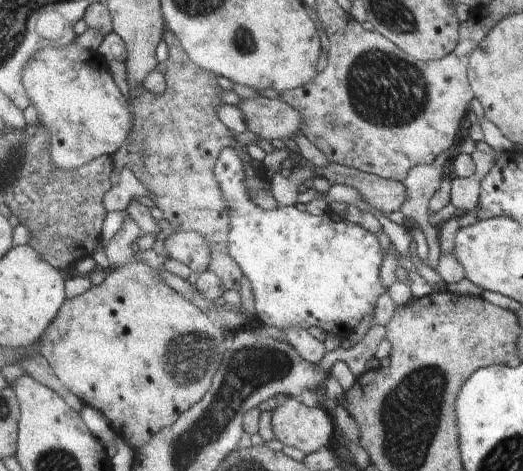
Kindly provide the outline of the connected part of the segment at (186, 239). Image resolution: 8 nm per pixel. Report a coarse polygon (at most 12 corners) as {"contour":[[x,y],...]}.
{"contour":[[196,231],[165,240],[168,256],[193,272],[209,270],[212,247]]}

